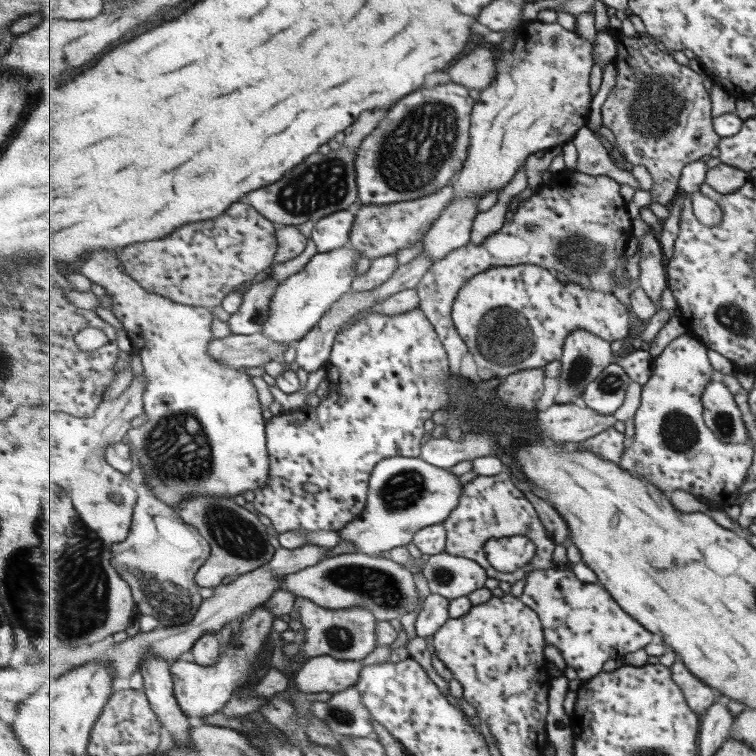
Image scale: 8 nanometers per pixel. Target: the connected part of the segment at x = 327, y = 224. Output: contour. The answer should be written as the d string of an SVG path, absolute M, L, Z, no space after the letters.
M341 210L317 221L313 227L312 241L316 252L331 252L346 246L351 240L356 210Z

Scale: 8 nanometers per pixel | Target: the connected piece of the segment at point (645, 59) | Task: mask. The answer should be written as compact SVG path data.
M609 28L607 31L616 41L617 53L613 60L616 68L616 83L602 105L603 125L608 127L616 137L616 149L624 155L630 167L647 166L649 168L655 180L650 190L652 202L653 204L658 202L669 209L680 192L679 181L681 181L683 169L699 161L699 158L711 154L715 148L719 148L719 141L722 140L722 136L714 127L711 95L703 86L704 72L696 65L679 64L671 55L671 51L661 52L655 45L655 40L647 33L629 37L620 30Z

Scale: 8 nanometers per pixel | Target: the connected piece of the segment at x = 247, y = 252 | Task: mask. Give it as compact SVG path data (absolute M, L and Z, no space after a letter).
M235 202L231 209L215 220L187 224L159 240L139 242L127 246L120 256L123 268L131 278L143 284L145 290L159 293L165 298L186 306L205 307L214 310L221 307L227 294L236 292L267 275L278 253L278 225L263 216L251 203Z

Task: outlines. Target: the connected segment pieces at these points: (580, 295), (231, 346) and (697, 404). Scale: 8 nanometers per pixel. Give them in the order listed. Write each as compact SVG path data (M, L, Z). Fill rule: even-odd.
M535 264L492 266L476 274L463 286L454 303L452 315L459 335L466 340L474 357L480 381L484 382L506 379L523 370L544 369L550 362L561 360L567 338L578 329L589 331L617 346L621 339L630 338L634 322L631 308L613 293L585 288L571 280L563 283L549 269Z
M261 333L253 335L229 335L225 338L217 338L210 343L209 352L211 358L218 359L219 362L223 362L222 366L239 369L241 367L263 367L265 362L271 362L275 360L277 356L283 355L288 346L295 346L296 343L291 345L279 345L272 342L266 336L262 336Z
M683 334L675 338L665 351L653 361L652 378L642 386L640 406L635 412L635 434L631 444L623 453L623 459L618 462L623 470L629 470L637 478L645 478L655 484L659 490L670 495L675 490L685 490L697 499L718 508L731 506L739 500L737 492L741 490L749 468L753 466L755 450L751 442L747 444L727 443L706 425L703 416L703 395L707 392L707 384L719 377L713 370L707 348L691 334Z

